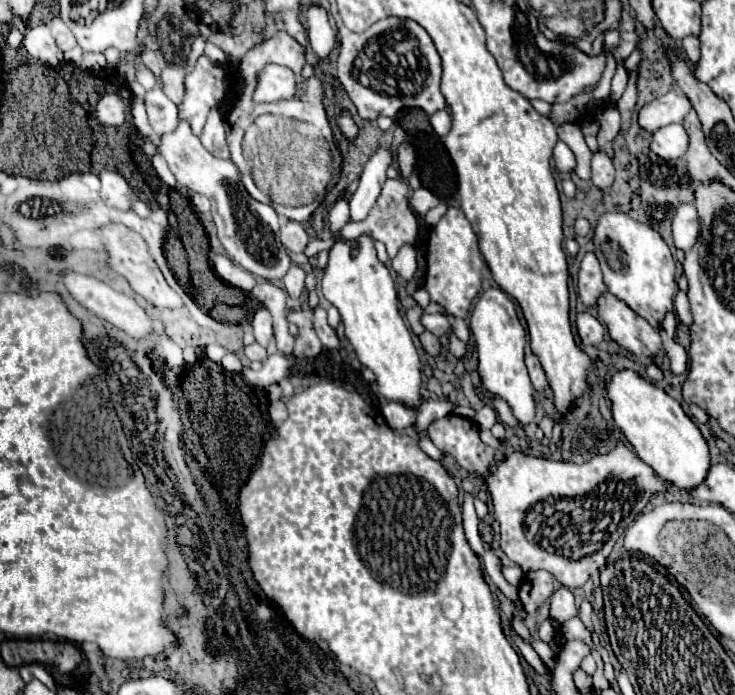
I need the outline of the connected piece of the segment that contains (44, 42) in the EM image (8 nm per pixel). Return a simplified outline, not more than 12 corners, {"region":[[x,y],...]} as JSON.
{"region":[[47,25],[29,27],[23,47],[55,67],[63,61]]}

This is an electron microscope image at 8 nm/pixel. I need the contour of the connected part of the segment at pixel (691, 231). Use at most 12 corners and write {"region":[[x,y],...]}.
{"region":[[679,203],[673,217],[677,249],[691,249],[699,235],[697,211]]}

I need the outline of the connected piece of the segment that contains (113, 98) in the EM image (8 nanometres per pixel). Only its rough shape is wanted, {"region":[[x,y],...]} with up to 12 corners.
{"region":[[105,93],[97,103],[103,125],[125,121],[125,101]]}

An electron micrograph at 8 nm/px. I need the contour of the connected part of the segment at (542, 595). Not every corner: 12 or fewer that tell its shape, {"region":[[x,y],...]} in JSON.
{"region":[[549,571],[525,573],[519,599],[533,613],[553,591]]}

